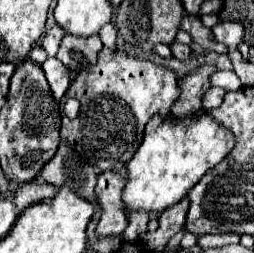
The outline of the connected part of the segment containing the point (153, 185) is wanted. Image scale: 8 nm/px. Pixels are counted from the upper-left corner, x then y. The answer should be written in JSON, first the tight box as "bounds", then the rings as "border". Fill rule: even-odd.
{"bounds":[123,112,235,214],"border":[[[205,112],[195,114],[183,122],[171,120],[171,118],[161,120],[159,116],[151,118],[151,122],[147,122],[147,126],[145,126],[145,134],[143,134],[143,142],[141,142],[139,150],[127,164],[127,182],[125,182],[125,190],[123,190],[125,212],[143,210],[147,214],[159,214],[159,212],[167,210],[169,206],[181,202],[187,196],[187,192],[205,176],[205,172],[215,168],[233,150],[233,146],[235,146],[233,134],[225,126],[215,122],[211,116],[207,118]]]}

